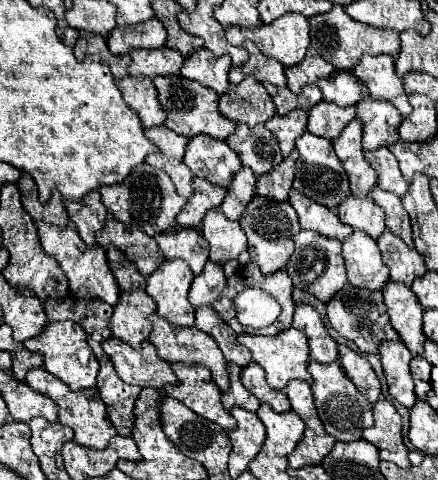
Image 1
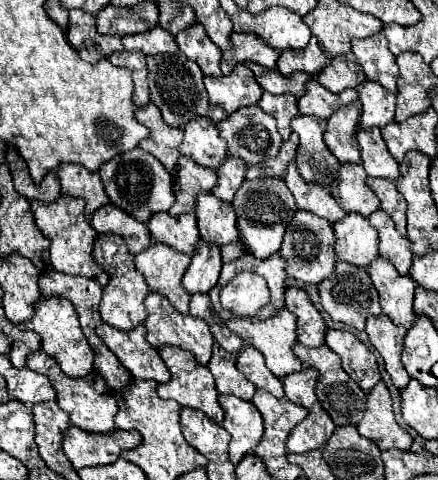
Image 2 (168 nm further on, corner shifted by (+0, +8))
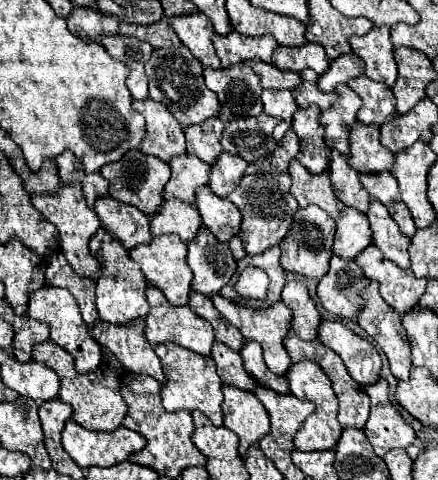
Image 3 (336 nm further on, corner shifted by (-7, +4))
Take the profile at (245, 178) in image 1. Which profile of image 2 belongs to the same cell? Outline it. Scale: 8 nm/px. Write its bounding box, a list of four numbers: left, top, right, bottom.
[211,156,247,202]

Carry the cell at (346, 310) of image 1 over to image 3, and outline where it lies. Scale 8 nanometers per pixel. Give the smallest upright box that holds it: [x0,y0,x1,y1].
[318,256,370,320]

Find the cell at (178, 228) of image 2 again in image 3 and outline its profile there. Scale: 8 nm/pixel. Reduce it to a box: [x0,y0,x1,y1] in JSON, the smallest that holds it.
[150,200,202,242]

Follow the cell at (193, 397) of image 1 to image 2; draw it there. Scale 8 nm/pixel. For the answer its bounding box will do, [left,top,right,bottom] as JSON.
[157,346,223,424]

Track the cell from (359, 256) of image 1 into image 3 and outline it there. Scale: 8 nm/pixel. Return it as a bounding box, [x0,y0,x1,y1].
[334,208,372,260]

